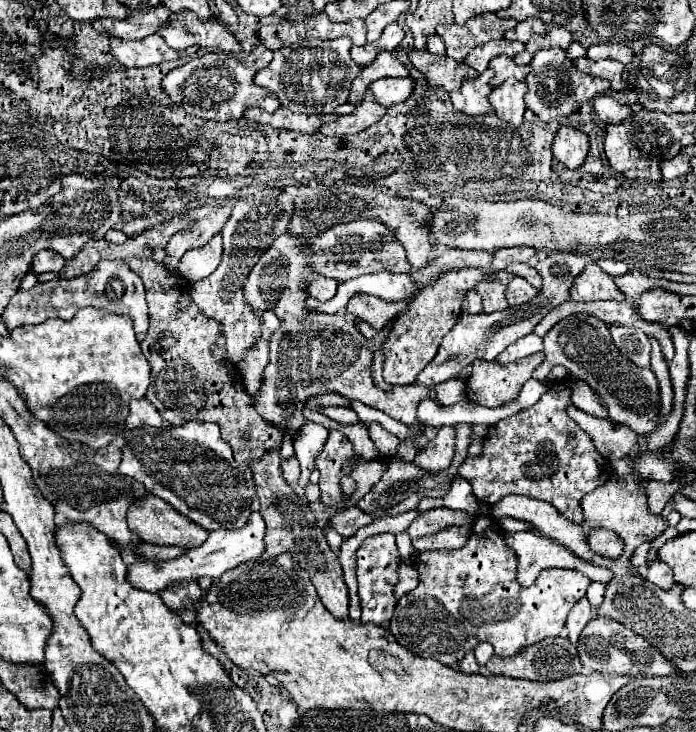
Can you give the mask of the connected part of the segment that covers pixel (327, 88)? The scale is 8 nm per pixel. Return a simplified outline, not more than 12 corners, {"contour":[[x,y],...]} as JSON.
{"contour":[[347,37],[275,51],[255,85],[293,113],[333,113],[361,73]]}

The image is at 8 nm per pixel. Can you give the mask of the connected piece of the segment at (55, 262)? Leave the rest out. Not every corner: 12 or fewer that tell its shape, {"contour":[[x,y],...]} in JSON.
{"contour":[[43,251],[35,255],[33,271],[59,273],[65,259],[59,253]]}

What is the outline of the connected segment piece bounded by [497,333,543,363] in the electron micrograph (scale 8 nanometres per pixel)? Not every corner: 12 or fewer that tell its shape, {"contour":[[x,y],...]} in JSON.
{"contour":[[535,333],[517,339],[497,357],[509,363],[541,351],[541,337]]}

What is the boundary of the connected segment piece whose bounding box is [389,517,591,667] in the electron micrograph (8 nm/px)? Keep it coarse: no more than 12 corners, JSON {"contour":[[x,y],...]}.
{"contour":[[475,519],[463,549],[417,553],[389,631],[457,667],[559,637],[591,583],[545,569]]}

